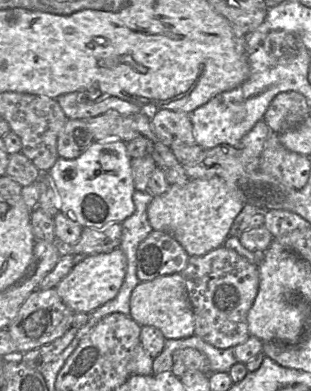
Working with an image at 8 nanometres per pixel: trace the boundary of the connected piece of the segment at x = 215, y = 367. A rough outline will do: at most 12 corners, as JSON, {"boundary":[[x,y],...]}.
{"boundary":[[197,335],[166,339],[165,348],[195,348],[210,362],[210,373],[229,373],[238,361],[233,348],[220,349]]}

